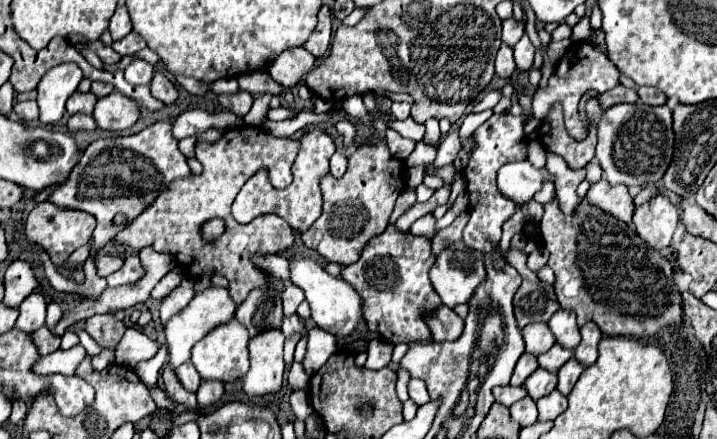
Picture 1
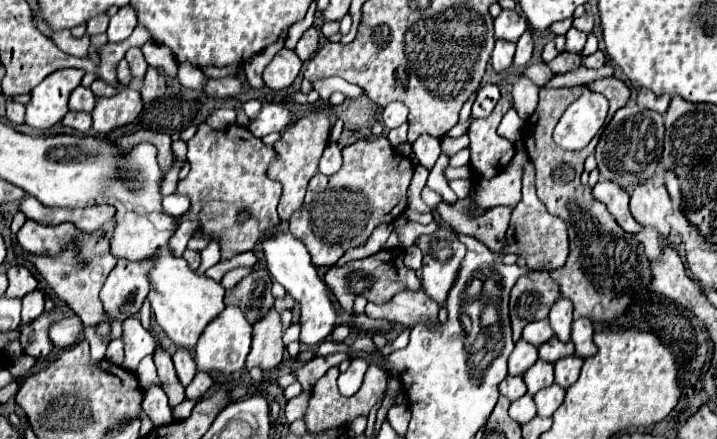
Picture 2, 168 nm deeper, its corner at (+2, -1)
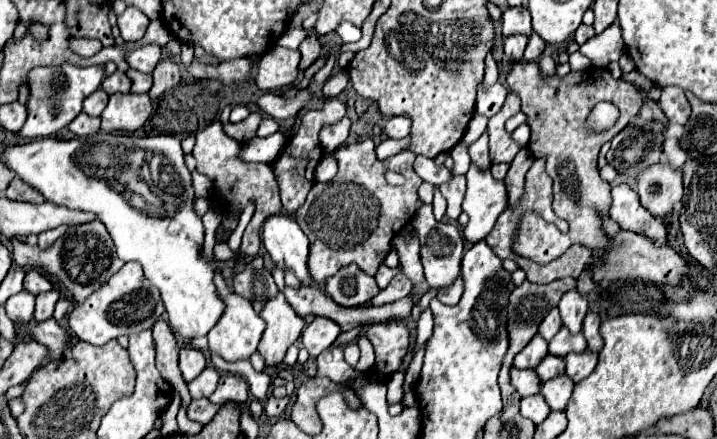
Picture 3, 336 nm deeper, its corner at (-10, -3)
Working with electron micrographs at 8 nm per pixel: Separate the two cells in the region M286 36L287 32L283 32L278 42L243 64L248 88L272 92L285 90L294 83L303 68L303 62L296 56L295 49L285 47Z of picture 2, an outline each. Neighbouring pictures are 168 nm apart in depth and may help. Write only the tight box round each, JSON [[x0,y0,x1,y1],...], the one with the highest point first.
[[242,32,287,92],[263,47,303,91]]

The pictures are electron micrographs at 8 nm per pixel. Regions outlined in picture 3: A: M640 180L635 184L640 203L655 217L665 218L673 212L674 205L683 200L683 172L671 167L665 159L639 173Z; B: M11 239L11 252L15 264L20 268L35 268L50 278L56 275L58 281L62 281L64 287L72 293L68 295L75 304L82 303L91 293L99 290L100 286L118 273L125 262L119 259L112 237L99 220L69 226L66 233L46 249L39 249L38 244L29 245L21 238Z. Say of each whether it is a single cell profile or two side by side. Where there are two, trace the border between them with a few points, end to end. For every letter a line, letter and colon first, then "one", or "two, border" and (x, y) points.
A: one
B: one

